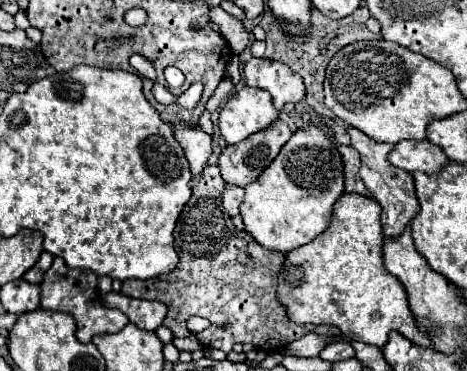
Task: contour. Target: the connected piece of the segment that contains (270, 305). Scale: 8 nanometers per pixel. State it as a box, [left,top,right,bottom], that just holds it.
[121,166,307,354]

